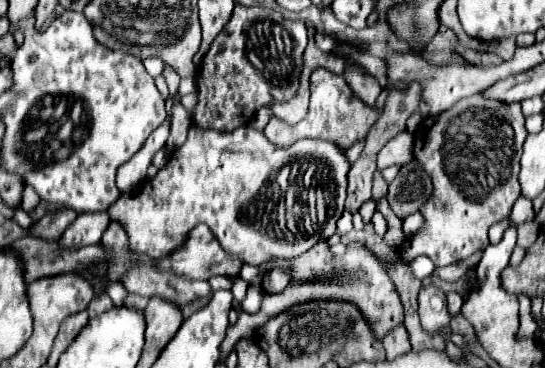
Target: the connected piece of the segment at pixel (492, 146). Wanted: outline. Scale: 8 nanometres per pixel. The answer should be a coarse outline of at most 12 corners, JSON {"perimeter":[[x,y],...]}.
{"perimeter":[[482,92],[414,132],[432,178],[400,258],[484,250],[520,196],[518,102]]}

